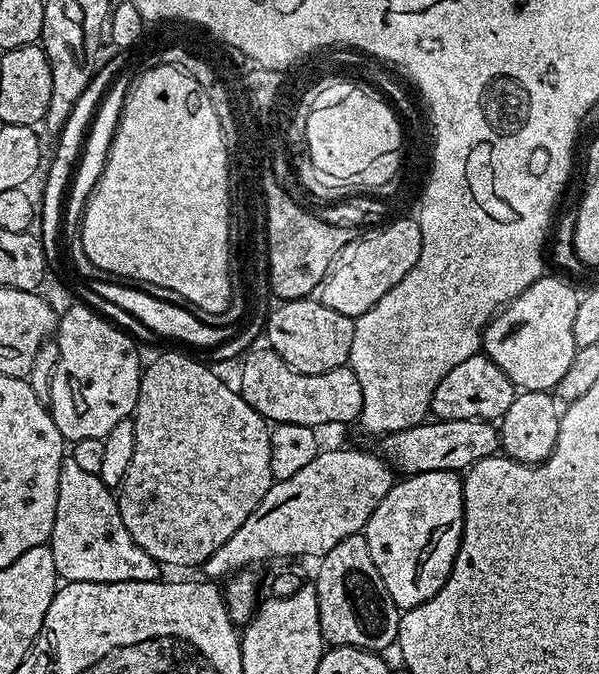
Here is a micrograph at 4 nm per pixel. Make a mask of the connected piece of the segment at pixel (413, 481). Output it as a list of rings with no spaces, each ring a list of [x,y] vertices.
[[[423,472],[417,476],[404,476],[393,483],[390,494],[386,494],[386,498],[382,498],[382,502],[378,502],[378,510],[374,510],[374,514],[370,514],[368,525],[364,528],[362,534],[366,538],[366,546],[370,546],[370,558],[374,562],[374,570],[378,570],[378,574],[382,574],[382,586],[386,586],[390,598],[394,598],[397,608],[407,610],[414,606],[422,606],[422,602],[434,598],[434,594],[438,594],[438,590],[442,590],[442,586],[454,566],[454,558],[460,549],[460,539],[463,533],[464,485],[461,477],[455,472]]]

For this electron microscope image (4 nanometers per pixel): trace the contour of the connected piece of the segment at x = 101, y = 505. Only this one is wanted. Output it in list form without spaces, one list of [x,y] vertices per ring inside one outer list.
[[[66,458],[60,463],[60,481],[58,482],[58,506],[54,510],[54,530],[52,531],[52,539],[50,547],[54,554],[54,566],[56,567],[57,577],[61,581],[77,580],[78,582],[146,582],[147,580],[159,580],[162,576],[162,565],[157,562],[150,554],[146,554],[146,550],[142,550],[142,546],[138,546],[134,542],[134,538],[130,538],[130,530],[126,530],[126,522],[122,522],[122,514],[117,497],[114,495],[113,489],[106,487],[99,476],[94,474],[86,474],[86,470],[78,467],[78,462],[74,462],[71,458]]]

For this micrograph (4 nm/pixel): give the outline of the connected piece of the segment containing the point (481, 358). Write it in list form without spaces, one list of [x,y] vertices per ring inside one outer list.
[[[477,354],[466,358],[466,362],[458,362],[450,374],[438,382],[438,390],[432,395],[431,415],[438,420],[461,420],[462,418],[478,418],[498,422],[510,410],[510,402],[518,395],[515,384],[498,370],[489,356]]]

